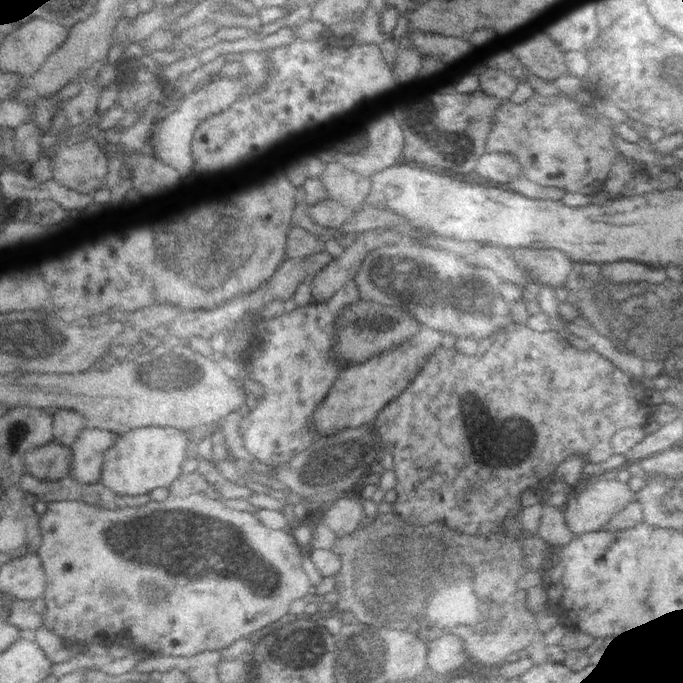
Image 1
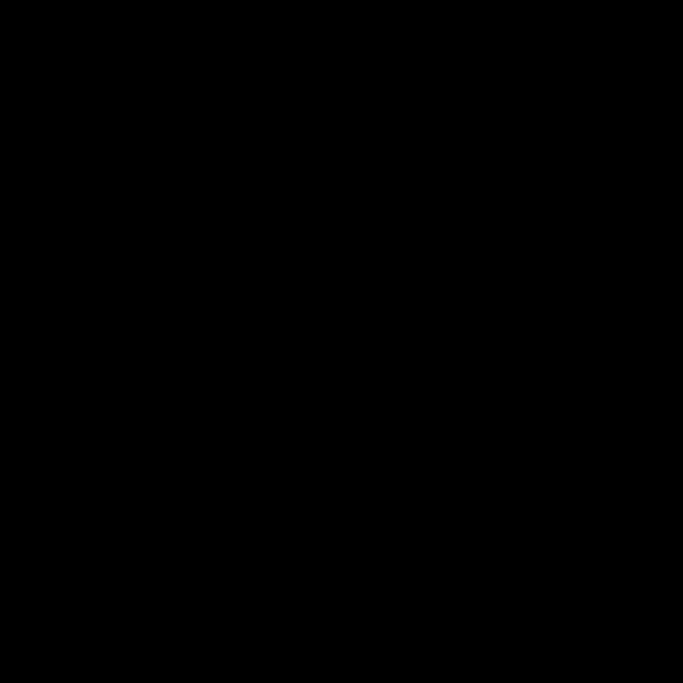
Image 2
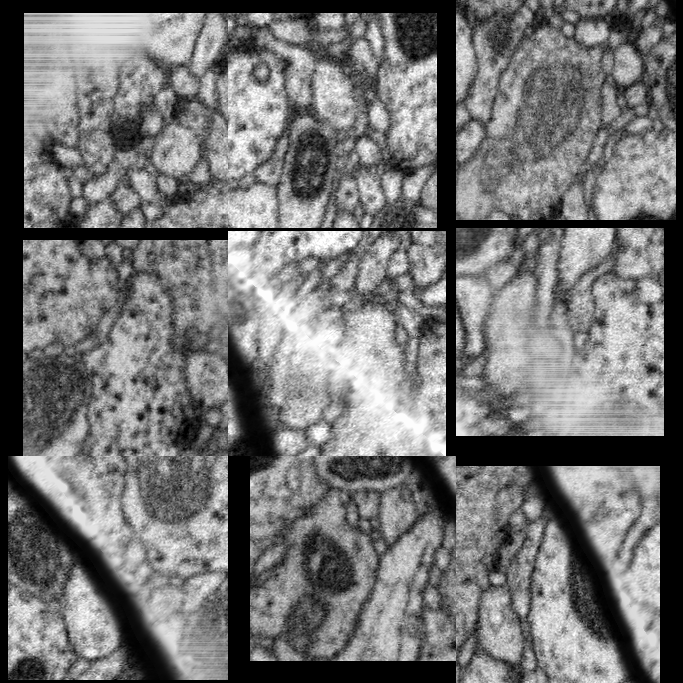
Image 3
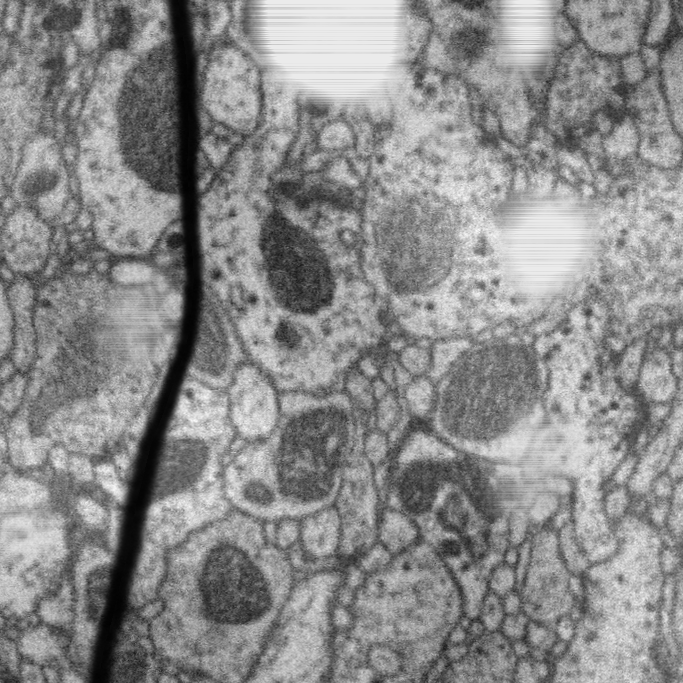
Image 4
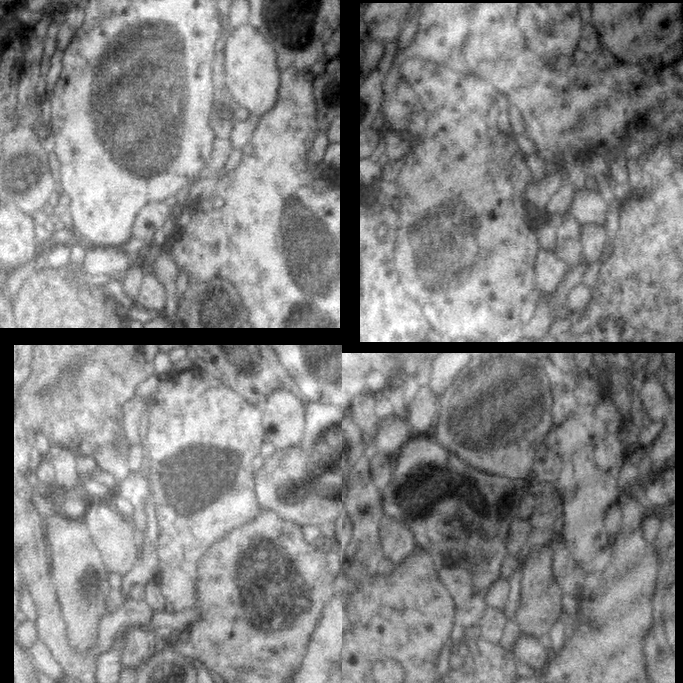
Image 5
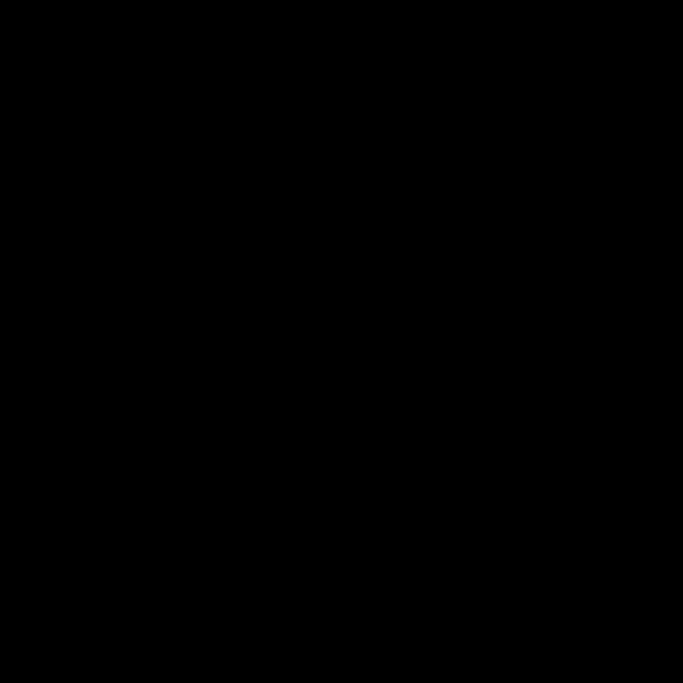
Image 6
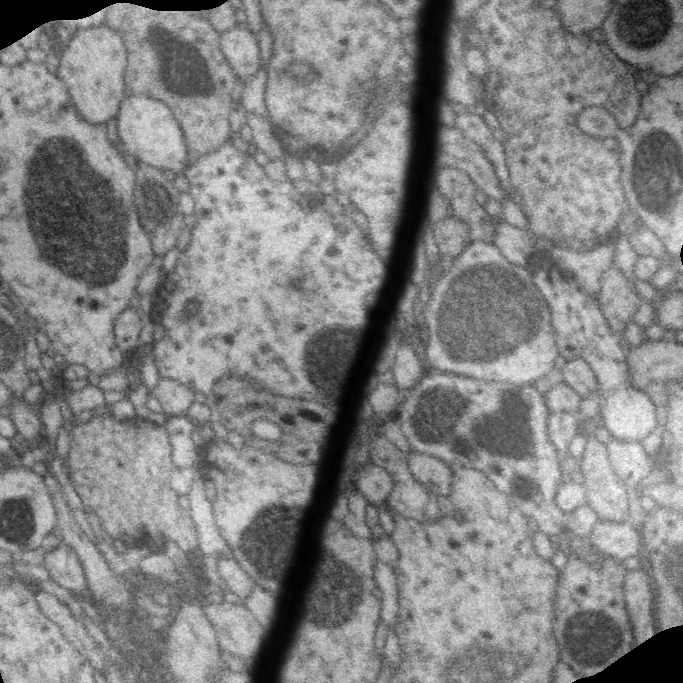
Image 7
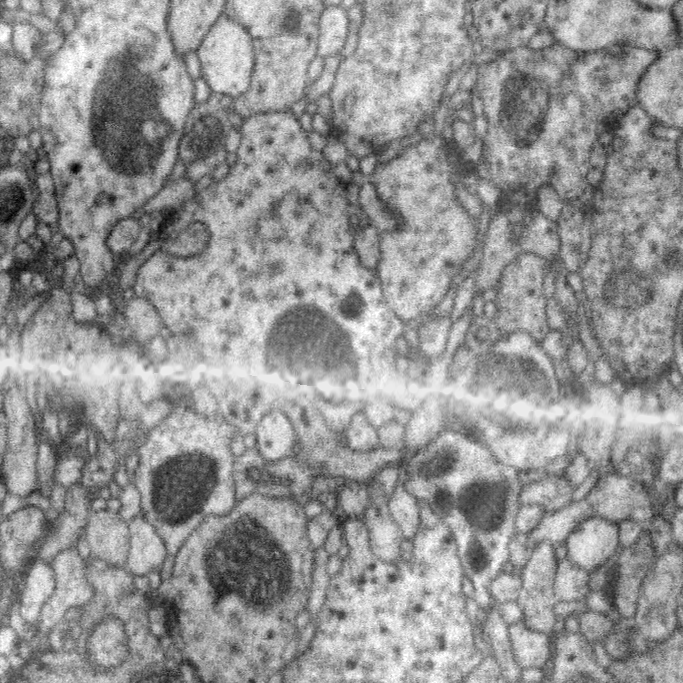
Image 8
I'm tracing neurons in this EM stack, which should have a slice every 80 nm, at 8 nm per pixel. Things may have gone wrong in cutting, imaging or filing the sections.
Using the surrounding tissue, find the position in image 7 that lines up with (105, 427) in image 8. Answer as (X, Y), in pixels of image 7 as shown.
(172, 524)

